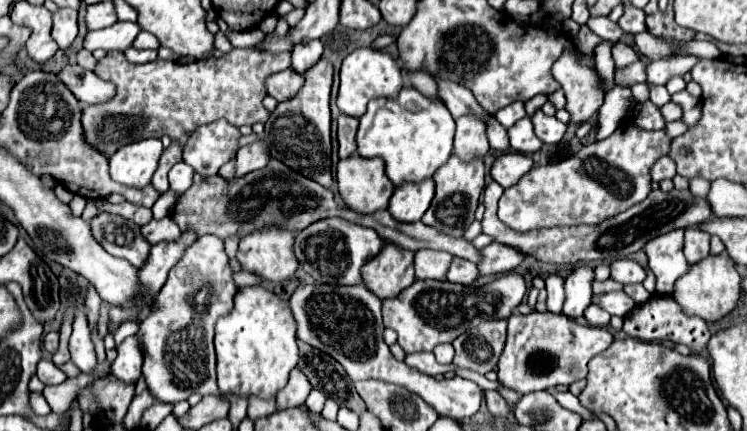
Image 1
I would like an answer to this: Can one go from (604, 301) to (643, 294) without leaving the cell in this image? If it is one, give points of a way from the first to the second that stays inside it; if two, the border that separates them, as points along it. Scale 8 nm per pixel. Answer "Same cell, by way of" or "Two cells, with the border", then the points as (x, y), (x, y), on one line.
Two cells, with the border (623, 289), (624, 292), (626, 292), (626, 294), (629, 294), (633, 298), (633, 301), (636, 301), (637, 305)

